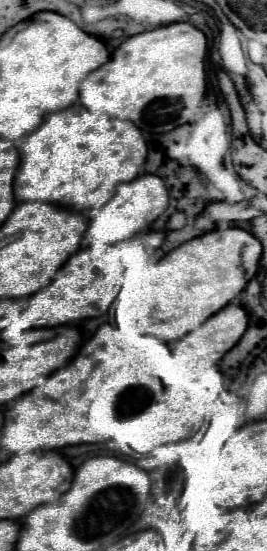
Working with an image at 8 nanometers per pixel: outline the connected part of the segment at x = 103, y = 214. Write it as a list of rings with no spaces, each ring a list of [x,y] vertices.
[[[140,175],[130,183],[122,183],[116,189],[116,195],[100,209],[92,209],[86,213],[88,229],[84,231],[84,243],[118,243],[130,239],[134,233],[150,229],[150,225],[166,211],[168,207],[168,189],[164,181],[156,175]]]

